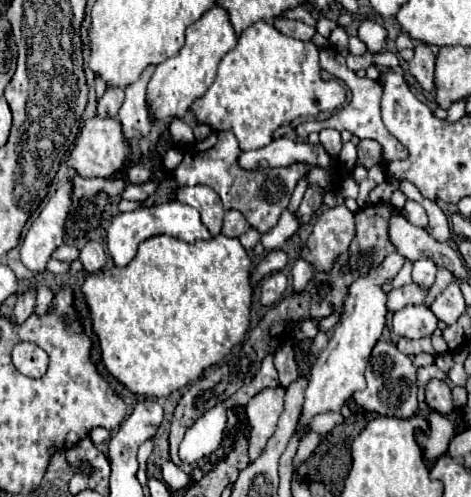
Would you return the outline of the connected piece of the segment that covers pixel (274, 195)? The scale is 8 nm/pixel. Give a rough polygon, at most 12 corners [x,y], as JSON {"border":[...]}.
{"border":[[214,131],[186,153],[178,185],[212,187],[268,233],[306,165],[246,171],[238,139]]}

